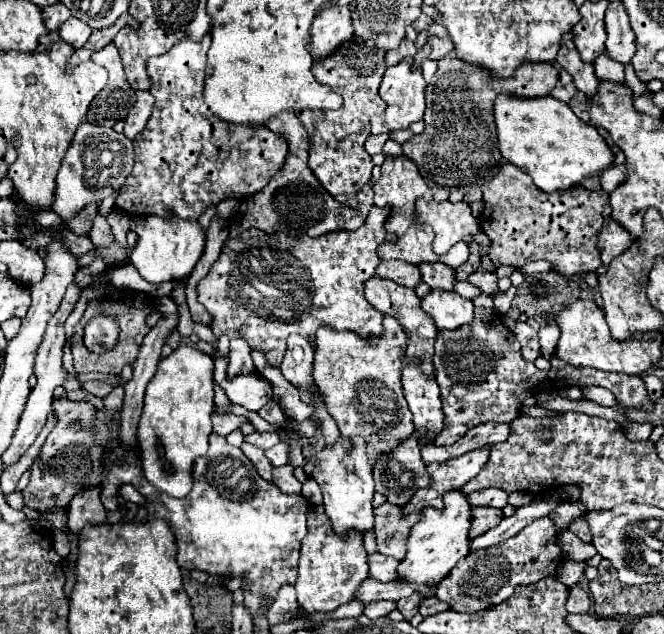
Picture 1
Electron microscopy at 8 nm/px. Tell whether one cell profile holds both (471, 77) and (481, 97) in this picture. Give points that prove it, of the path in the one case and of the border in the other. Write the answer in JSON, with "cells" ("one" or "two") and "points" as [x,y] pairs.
{"cells":"one","points":[[484,85]]}

